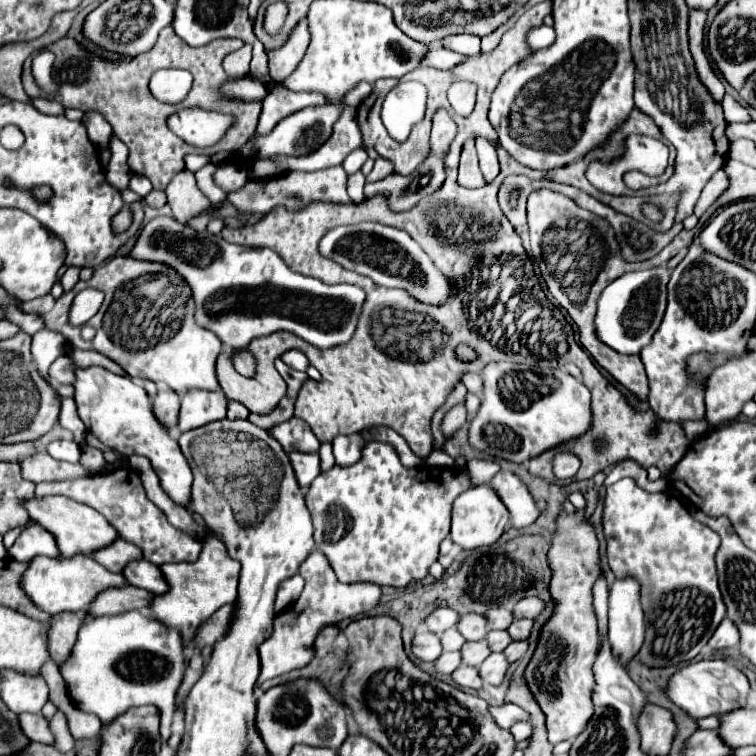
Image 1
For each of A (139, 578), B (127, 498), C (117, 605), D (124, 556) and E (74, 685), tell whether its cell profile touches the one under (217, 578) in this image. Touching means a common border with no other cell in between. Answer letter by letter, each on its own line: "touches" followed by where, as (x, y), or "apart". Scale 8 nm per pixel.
A: touches (165, 581)
B: touches (185, 561)
C: touches (149, 603)
D: apart
E: touches (165, 625)

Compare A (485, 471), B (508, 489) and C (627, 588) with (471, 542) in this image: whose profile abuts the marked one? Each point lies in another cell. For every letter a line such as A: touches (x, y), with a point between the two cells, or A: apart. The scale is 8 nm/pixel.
A: touches (479, 485)
B: touches (499, 496)
C: apart

